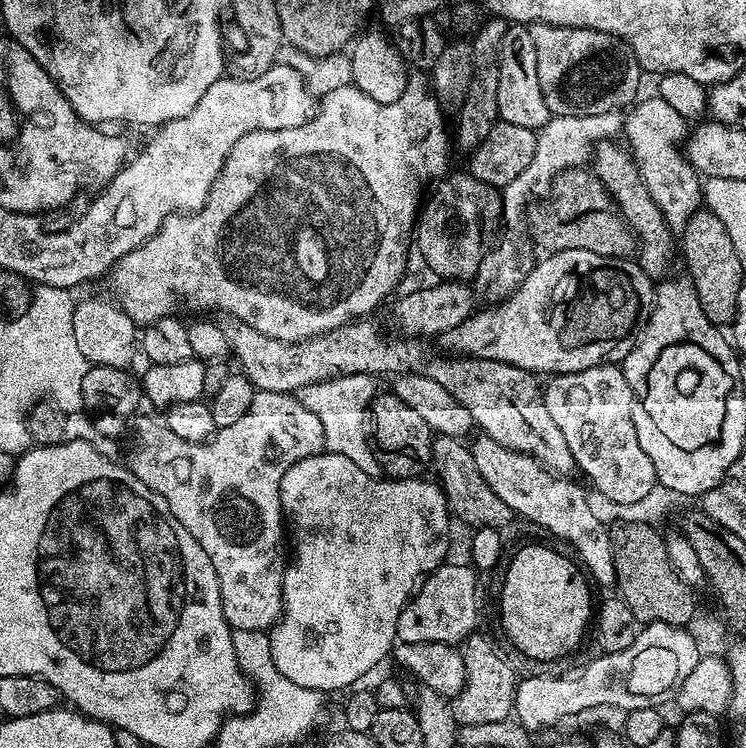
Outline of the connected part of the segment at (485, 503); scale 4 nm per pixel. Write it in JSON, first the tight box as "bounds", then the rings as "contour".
{"bounds":[432,435,514,530],"contour":[[[437,435],[432,441],[432,464],[434,472],[440,475],[439,481],[449,499],[449,507],[453,513],[472,528],[490,528],[498,530],[513,519],[514,513],[492,488],[478,470],[471,451],[463,439]]]}

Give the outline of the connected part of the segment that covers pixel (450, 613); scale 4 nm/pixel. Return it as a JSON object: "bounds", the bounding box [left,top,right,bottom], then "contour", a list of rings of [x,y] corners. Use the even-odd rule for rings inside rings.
{"bounds":[396,562,476,645],"contour":[[[445,562],[419,581],[409,601],[398,614],[396,639],[401,644],[438,642],[459,645],[473,635],[476,628],[476,576],[467,563]]]}

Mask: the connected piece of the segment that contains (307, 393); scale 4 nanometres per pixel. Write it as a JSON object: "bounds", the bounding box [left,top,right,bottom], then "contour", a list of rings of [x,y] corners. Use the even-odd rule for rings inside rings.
{"bounds":[298,372,382,476],"contour":[[[349,372],[336,374],[331,378],[321,378],[315,382],[309,382],[299,389],[298,399],[306,410],[310,410],[322,422],[322,434],[324,435],[324,447],[329,452],[342,454],[342,458],[350,458],[366,474],[380,476],[382,469],[372,452],[370,439],[370,405],[378,395],[378,389],[371,375],[366,372]],[[357,396],[360,401],[356,408],[352,405],[352,399]]]}

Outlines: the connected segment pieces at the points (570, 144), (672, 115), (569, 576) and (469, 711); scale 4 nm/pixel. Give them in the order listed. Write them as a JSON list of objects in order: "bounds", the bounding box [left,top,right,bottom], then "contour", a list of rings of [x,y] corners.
[{"bounds":[501,110,624,223],"contour":[[[613,110],[598,115],[562,115],[549,117],[544,127],[539,129],[536,138],[534,158],[530,165],[518,174],[517,178],[506,184],[501,193],[501,213],[508,223],[518,221],[527,213],[529,198],[545,196],[549,193],[550,183],[569,170],[583,167],[591,161],[597,144],[616,138],[616,134],[623,131],[624,118],[619,111]]]},{"bounds":[626,94,705,230],"contour":[[[652,94],[649,100],[642,100],[631,109],[632,121],[629,119],[626,124],[626,135],[632,146],[630,155],[640,167],[646,188],[650,190],[654,202],[658,202],[658,210],[662,210],[666,222],[673,230],[683,230],[691,216],[701,211],[705,203],[702,177],[681,148],[689,135],[690,124],[659,94]]]},{"bounds":[500,542,594,660],"contour":[[[529,542],[517,547],[511,556],[500,588],[503,635],[522,654],[535,660],[561,660],[575,653],[594,616],[589,577],[572,556],[558,554],[544,544]]]},{"bounds":[450,639,516,726],"contour":[[[469,639],[466,644],[468,649],[463,649],[466,678],[460,693],[450,700],[450,711],[460,726],[483,726],[486,722],[502,722],[513,715],[512,708],[516,704],[516,671],[497,655],[494,644],[488,640],[476,639]]]}]

